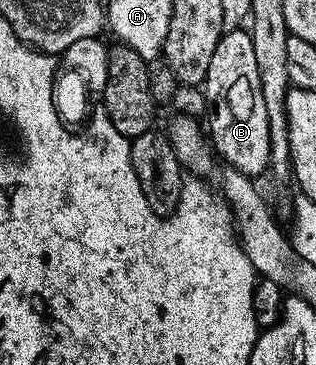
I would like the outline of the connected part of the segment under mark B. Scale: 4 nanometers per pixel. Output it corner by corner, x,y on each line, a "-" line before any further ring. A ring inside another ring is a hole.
245,28
223,33
220,43
216,43
212,63
208,63
205,89
206,105
210,108
208,137
213,152
218,152
227,161
225,164
229,168
240,171
251,179
258,179
265,169
267,172
270,165
268,111
264,107
264,95
260,95
260,71
256,71
252,39

